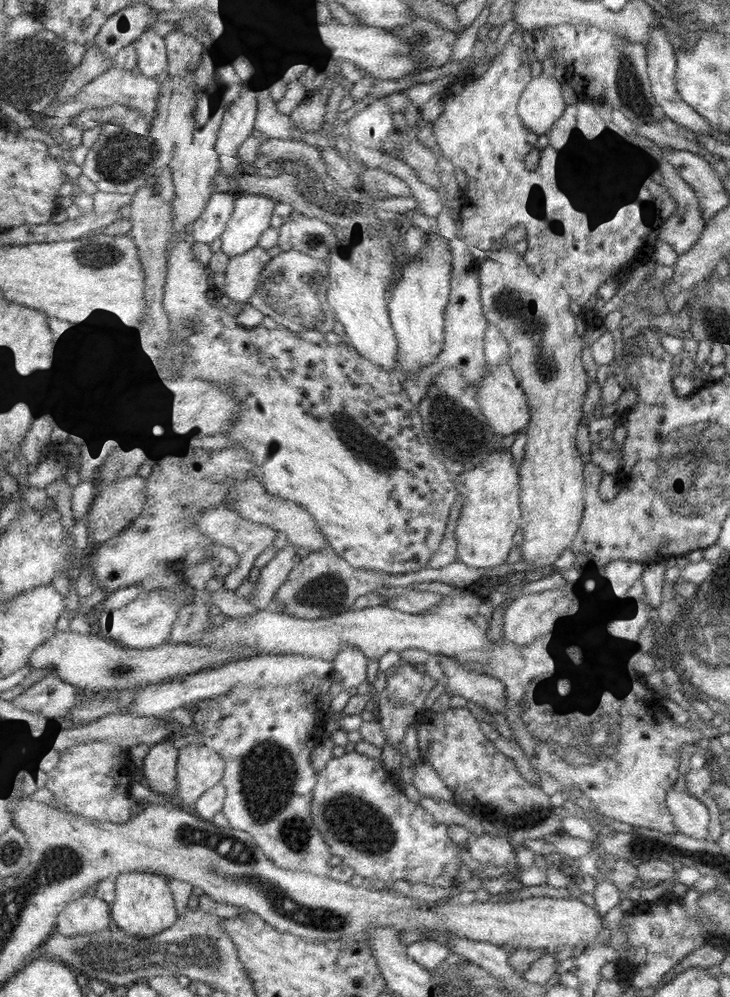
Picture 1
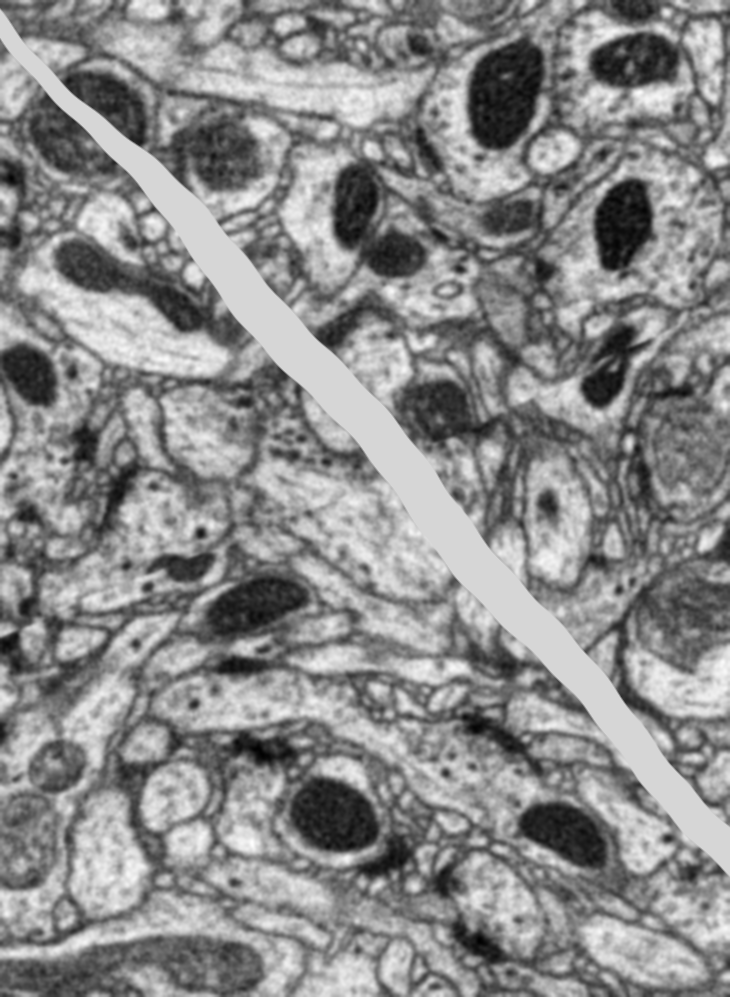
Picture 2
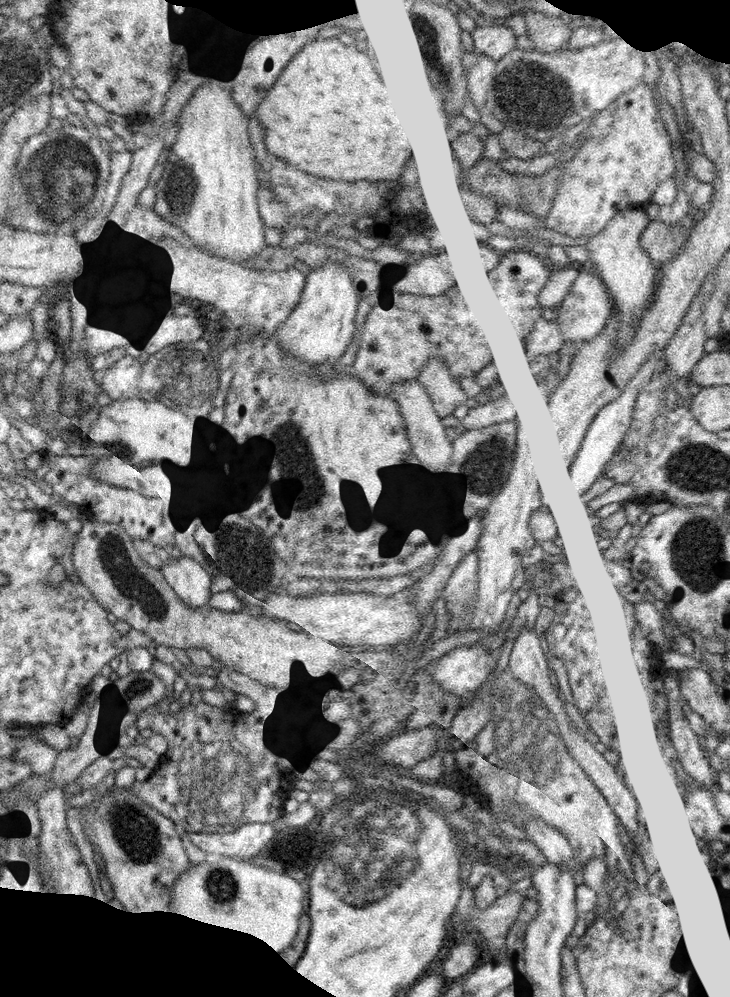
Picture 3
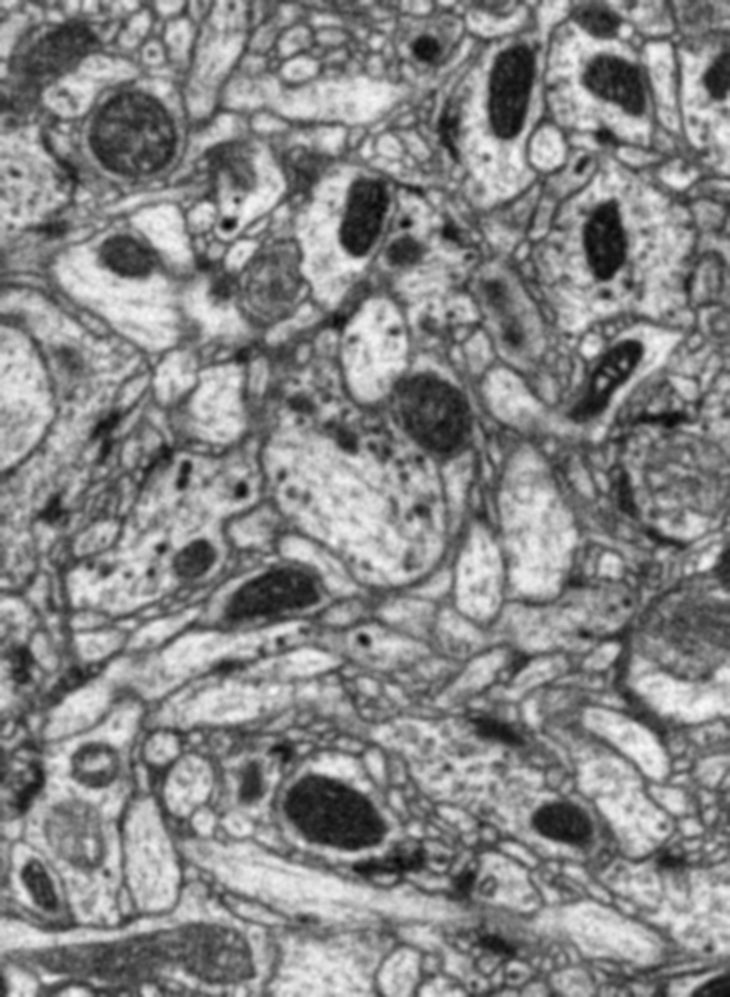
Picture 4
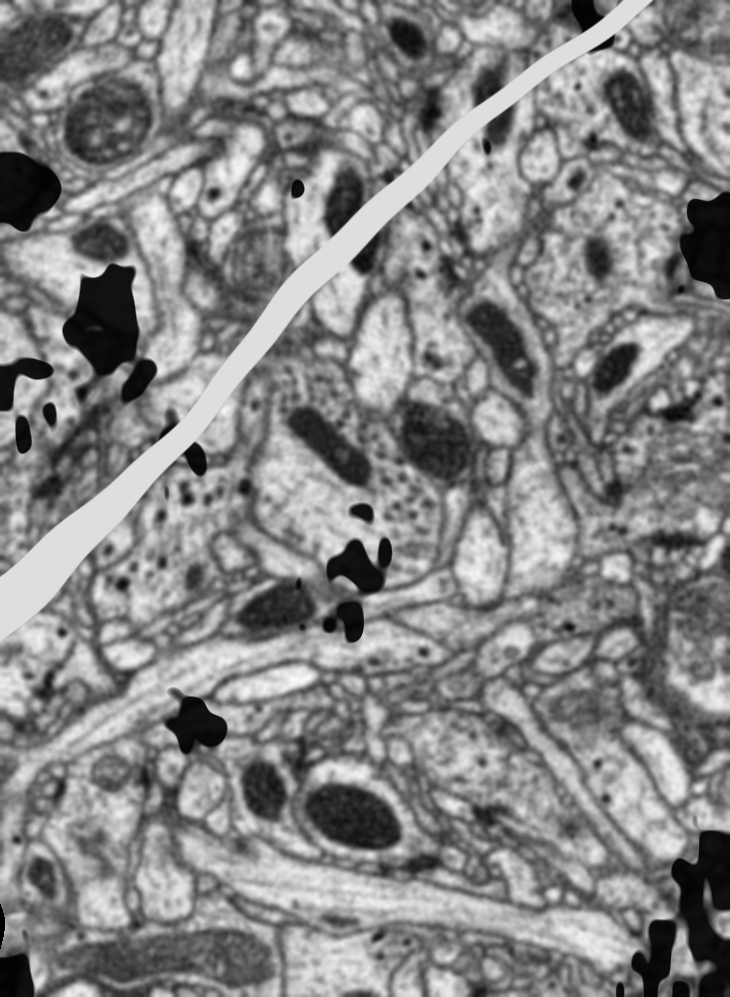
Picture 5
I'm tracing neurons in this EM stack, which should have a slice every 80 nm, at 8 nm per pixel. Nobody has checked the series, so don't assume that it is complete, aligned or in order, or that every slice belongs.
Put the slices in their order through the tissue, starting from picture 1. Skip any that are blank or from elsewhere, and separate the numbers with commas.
1, 3, 5, 4, 2

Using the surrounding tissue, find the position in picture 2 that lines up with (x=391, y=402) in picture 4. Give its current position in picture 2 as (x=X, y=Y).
(x=396, y=402)

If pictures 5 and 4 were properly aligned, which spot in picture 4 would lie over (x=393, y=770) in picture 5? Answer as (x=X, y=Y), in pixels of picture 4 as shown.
(x=387, y=773)

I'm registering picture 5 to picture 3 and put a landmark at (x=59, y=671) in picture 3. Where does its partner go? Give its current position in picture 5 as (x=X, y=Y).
(x=612, y=277)

